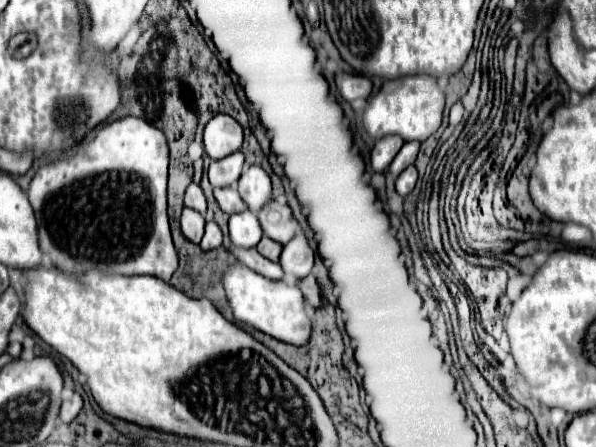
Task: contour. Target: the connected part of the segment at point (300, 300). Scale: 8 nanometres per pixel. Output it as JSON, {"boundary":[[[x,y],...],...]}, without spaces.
{"boundary":[[[242,263],[230,265],[222,277],[222,283],[224,283],[226,297],[230,301],[236,321],[250,323],[252,327],[272,335],[278,341],[290,343],[290,345],[302,347],[310,341],[312,325],[310,325],[310,317],[304,307],[304,295],[296,285],[286,283],[282,279],[278,281],[266,279],[258,275],[256,271],[250,271],[248,267],[244,267]]]}

